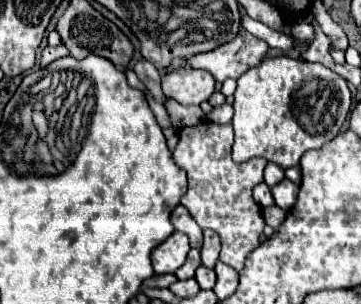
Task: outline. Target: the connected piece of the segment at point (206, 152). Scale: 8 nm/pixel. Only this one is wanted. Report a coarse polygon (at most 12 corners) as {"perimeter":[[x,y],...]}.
{"perimeter":[[231,125],[183,127],[181,205],[241,271],[261,245],[251,191],[267,161],[231,159]]}

